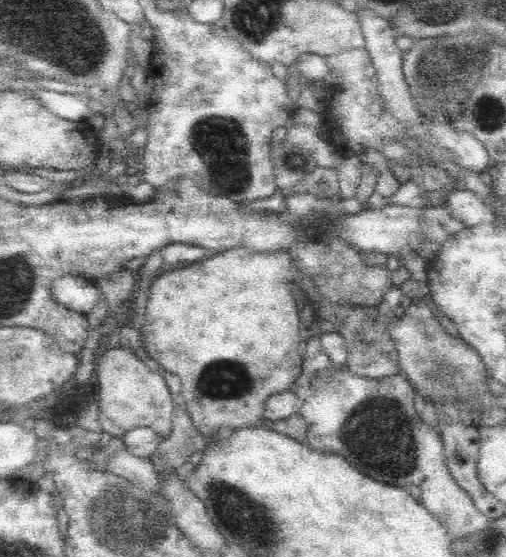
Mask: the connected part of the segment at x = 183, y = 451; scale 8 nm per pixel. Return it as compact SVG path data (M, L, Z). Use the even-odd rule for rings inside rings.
M160 371L168 383L168 389L174 397L176 409L174 409L174 425L172 433L166 439L160 439L158 453L168 461L170 467L176 471L182 469L186 461L190 461L190 455L196 451L204 451L208 447L208 437L204 437L190 419L186 411L186 401L182 397L182 379L170 371Z

